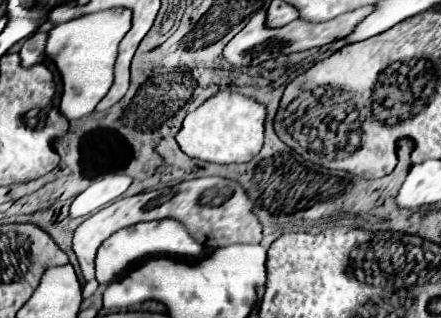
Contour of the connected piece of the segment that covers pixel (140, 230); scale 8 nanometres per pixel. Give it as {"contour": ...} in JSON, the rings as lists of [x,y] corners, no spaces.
{"contour":[[[159,219],[147,221],[139,225],[131,225],[113,233],[97,251],[97,281],[101,285],[111,283],[117,275],[121,275],[129,265],[139,259],[155,257],[155,255],[171,255],[171,257],[199,257],[203,247],[189,235],[187,227],[177,219]]]}

